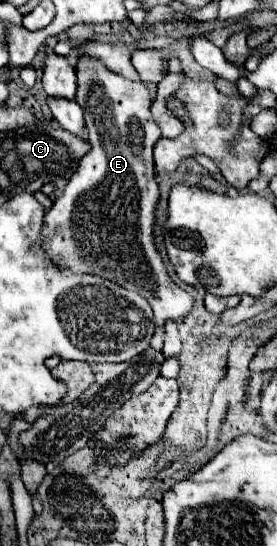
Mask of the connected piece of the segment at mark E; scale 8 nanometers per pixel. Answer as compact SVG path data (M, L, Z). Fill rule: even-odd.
M88 53L78 57L76 77L76 103L84 111L92 149L44 217L48 253L60 267L92 273L140 293L154 311L156 329L168 321L178 323L192 311L194 299L170 279L154 241L160 191L154 179L152 147L160 139L160 129L150 115L148 89L108 71Z

